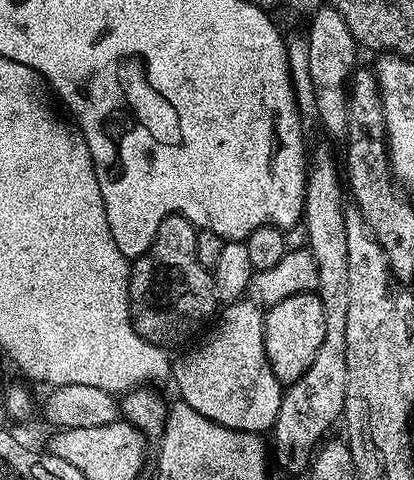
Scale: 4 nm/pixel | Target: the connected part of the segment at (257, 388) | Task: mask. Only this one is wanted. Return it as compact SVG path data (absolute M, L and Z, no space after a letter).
M250 299L224 304L214 322L211 338L201 342L195 353L185 354L173 365L178 396L193 411L218 425L260 435L274 426L284 391L265 355L264 316L264 310Z

